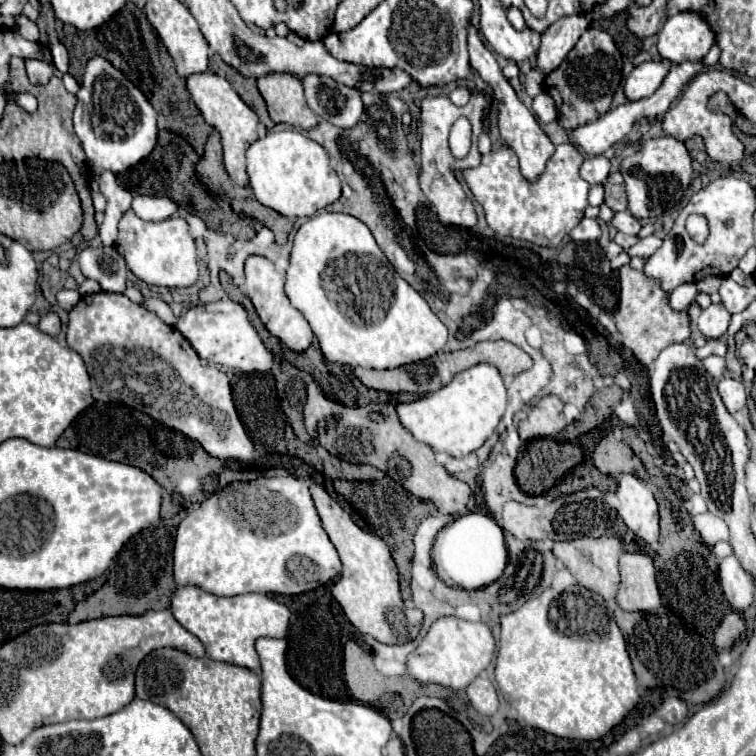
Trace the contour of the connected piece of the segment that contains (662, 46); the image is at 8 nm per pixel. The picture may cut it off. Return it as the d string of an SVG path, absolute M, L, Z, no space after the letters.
M679 11L671 15L659 31L657 49L671 63L699 61L715 43L715 33L707 19L697 11Z

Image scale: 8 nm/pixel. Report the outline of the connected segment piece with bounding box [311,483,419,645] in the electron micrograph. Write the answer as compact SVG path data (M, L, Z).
M313 483L311 495L315 501L317 513L321 517L321 523L343 563L341 577L331 587L331 593L343 607L347 619L353 623L353 627L357 631L361 631L363 635L367 633L367 635L375 637L379 643L405 645L405 643L413 641L411 637L415 637L419 633L419 629L411 629L411 623L407 621L407 615L403 613L403 599L399 593L397 567L395 567L395 561L391 559L391 551L389 551L387 543L383 539L379 539L377 535L371 535L371 533L359 529L351 521L351 517L339 507L339 503L333 497L329 497L329 493L321 485Z

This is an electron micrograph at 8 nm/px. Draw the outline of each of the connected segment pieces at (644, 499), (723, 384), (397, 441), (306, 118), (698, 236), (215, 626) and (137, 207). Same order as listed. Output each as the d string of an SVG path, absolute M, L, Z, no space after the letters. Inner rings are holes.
M623 475L623 477L619 477L619 487L617 487L617 491L608 493L614 493L613 495L615 495L615 502L612 502L612 505L609 506L614 509L617 514L619 508L621 519L625 521L625 525L627 525L637 537L641 537L645 543L655 543L655 541L659 539L657 501L655 501L651 489L645 487L645 483L643 483L639 477L635 477L635 475Z
M723 377L719 383L717 383L717 391L727 407L729 413L737 413L739 409L745 407L745 387L741 381L737 379L731 379L731 377Z
M311 381L307 385L307 407L317 417L317 443L325 447L331 455L341 461L349 461L355 465L373 465L381 469L381 461L385 461L385 473L401 483L409 493L419 499L433 501L443 515L463 515L467 513L467 483L449 475L437 461L427 445L419 445L399 425L399 417L391 403L369 403L365 407L345 407L337 401L327 399L319 385Z
M277 73L257 79L257 87L267 103L273 123L287 123L307 131L317 127L319 117L309 109L303 95L303 83L297 77Z
M689 215L687 217L687 231L695 243L703 243L709 235L709 225L703 215Z
M195 585L177 587L171 599L171 613L187 631L201 639L207 649L207 657L213 661L245 667L257 675L261 673L261 665L255 651L255 641L259 637L283 639L287 635L291 617L283 603L277 603L267 595L245 593L237 597L217 597Z
M137 195L131 203L131 209L143 219L143 221L165 221L173 215L177 215L179 205L173 203L167 197L149 197L149 195Z

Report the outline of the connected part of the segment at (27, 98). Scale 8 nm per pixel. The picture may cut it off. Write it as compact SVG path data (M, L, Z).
M9 93L9 95L13 95L15 103L17 103L23 111L35 113L35 109L37 109L37 99L35 99L33 95L29 95L29 93Z

